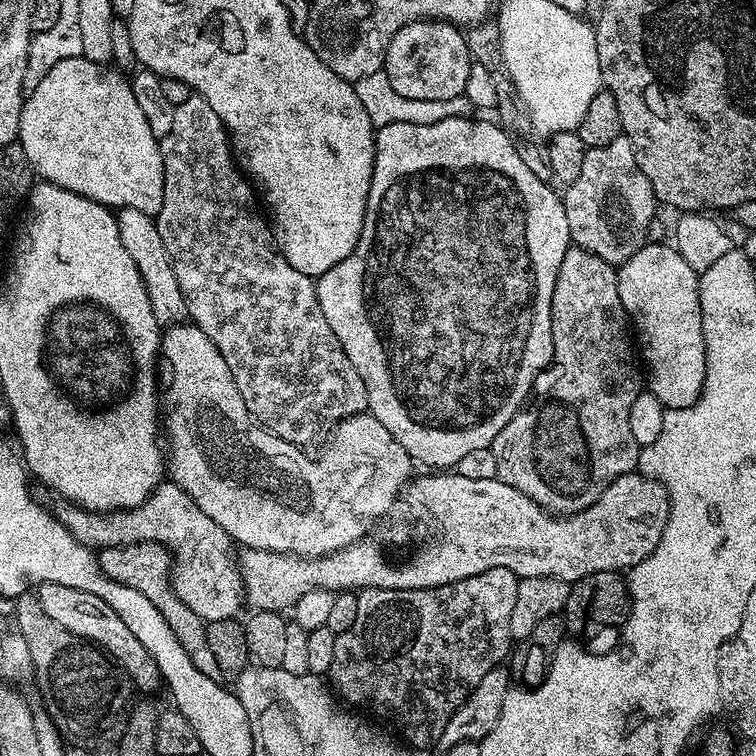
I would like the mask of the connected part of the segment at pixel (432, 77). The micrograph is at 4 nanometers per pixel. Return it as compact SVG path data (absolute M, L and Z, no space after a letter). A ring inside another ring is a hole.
M415 20L402 26L402 30L390 38L383 71L403 98L437 101L464 94L473 63L465 33L457 25L449 24L447 20Z

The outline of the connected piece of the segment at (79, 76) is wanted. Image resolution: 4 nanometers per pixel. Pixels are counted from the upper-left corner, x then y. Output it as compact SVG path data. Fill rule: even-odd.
M75 56L74 58L66 58L62 62L58 62L47 72L42 78L42 82L38 82L38 86L34 86L32 92L27 93L24 97L24 104L20 108L20 135L18 137L20 148L26 154L28 159L28 167L41 181L49 184L57 184L66 190L76 192L80 196L85 196L91 200L101 202L113 202L112 200L124 200L131 207L142 210L142 214L155 218L158 210L162 210L162 194L164 193L164 163L162 162L162 154L160 153L160 140L150 130L146 118L142 114L142 109L138 107L138 102L134 99L134 90L130 83L129 77L123 76L120 72L115 72L112 66L103 64L95 64L93 60L87 60L85 56Z

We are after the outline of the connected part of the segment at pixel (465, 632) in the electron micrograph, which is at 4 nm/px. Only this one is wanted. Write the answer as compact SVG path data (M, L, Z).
M491 568L482 574L433 588L359 589L354 626L339 633L334 642L331 687L341 701L349 700L344 702L357 704L400 728L405 736L403 739L413 749L435 745L442 730L446 730L446 722L450 722L454 713L463 706L474 686L478 686L490 670L501 667L509 659L514 644L510 634L510 614L514 611L520 579L509 568Z

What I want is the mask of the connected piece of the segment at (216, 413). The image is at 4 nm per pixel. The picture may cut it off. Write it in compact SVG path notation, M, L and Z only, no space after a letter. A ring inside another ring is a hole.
M181 322L171 325L163 333L160 341L159 359L162 363L159 365L158 372L162 377L163 387L164 384L168 387L165 392L164 389L162 392L162 404L166 409L167 475L170 477L171 483L182 486L182 490L186 490L186 494L190 494L190 498L194 498L194 502L198 502L198 508L205 514L210 514L210 518L214 518L214 522L218 522L218 526L222 526L222 530L226 530L228 537L237 545L267 552L281 552L287 556L305 558L329 556L332 552L337 552L358 542L367 532L371 532L372 525L394 507L404 485L413 479L414 461L412 457L400 445L398 438L394 438L394 434L390 434L390 430L386 430L386 426L382 426L382 422L378 422L378 418L374 418L368 412L359 412L356 416L347 416L345 420L341 420L327 441L327 443L329 442L328 449L317 460L311 460L304 453L307 451L301 445L286 442L275 436L273 432L265 430L246 410L246 402L242 402L242 394L238 394L234 374L230 374L230 366L226 366L226 358L222 358L222 354L218 354L218 346L214 346L214 342L210 342L210 338L206 338L206 334L197 324Z

